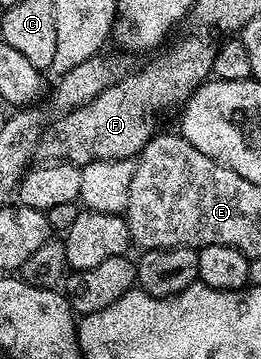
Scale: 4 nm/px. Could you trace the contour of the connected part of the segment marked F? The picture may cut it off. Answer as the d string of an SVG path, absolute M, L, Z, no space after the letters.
M206 37L184 38L175 45L174 49L162 54L143 69L127 73L125 79L100 91L100 95L96 95L88 103L55 116L42 133L38 144L38 153L46 156L43 158L47 162L66 161L69 165L79 167L93 161L124 161L137 158L142 148L156 136L156 128L154 129L153 125L154 116L164 112L165 109L172 108L174 104L177 106L179 103L185 103L190 94L211 76L214 50L215 46L210 45L210 41Z

